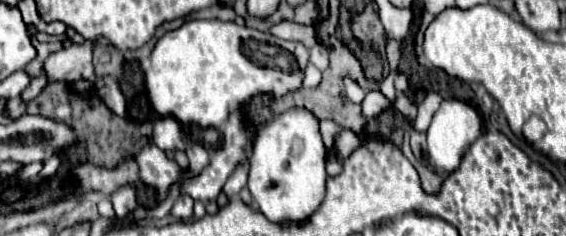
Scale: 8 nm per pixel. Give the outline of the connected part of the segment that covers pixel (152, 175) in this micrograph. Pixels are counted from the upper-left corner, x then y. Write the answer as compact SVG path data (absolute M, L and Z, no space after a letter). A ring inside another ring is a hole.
M155 143L143 147L143 151L137 155L137 163L141 169L141 181L153 185L159 191L159 201L165 199L167 187L181 177L179 165L175 161L169 161L165 152Z

